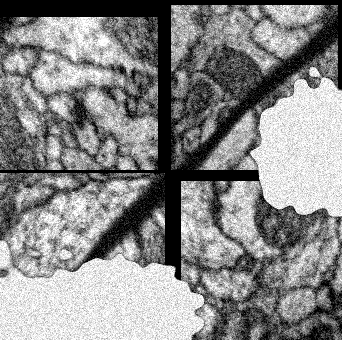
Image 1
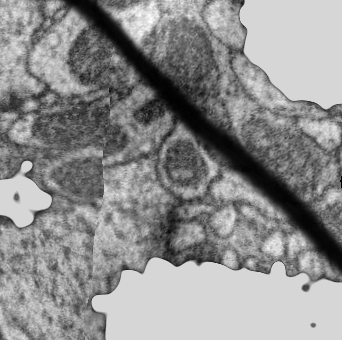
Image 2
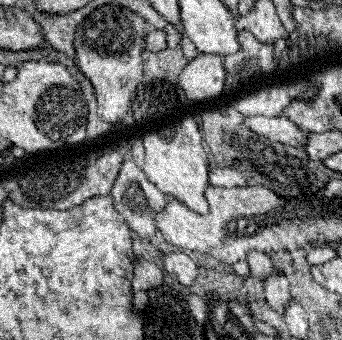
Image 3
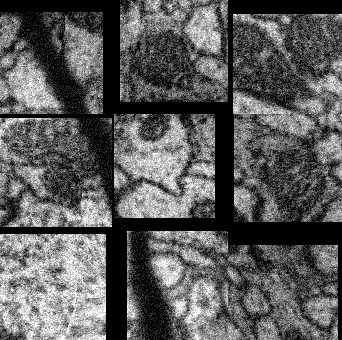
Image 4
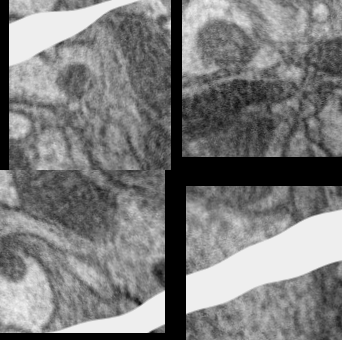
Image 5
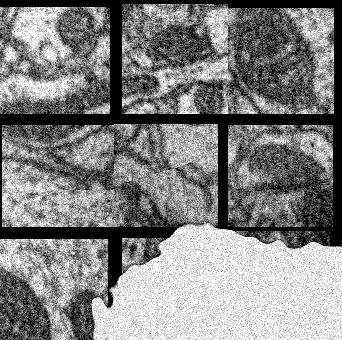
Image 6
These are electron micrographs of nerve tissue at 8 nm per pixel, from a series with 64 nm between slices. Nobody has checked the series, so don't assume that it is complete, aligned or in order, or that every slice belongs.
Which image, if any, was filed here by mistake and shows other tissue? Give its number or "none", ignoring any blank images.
none

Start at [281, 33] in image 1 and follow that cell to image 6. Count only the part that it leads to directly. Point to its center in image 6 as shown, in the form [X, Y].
[226, 35]

